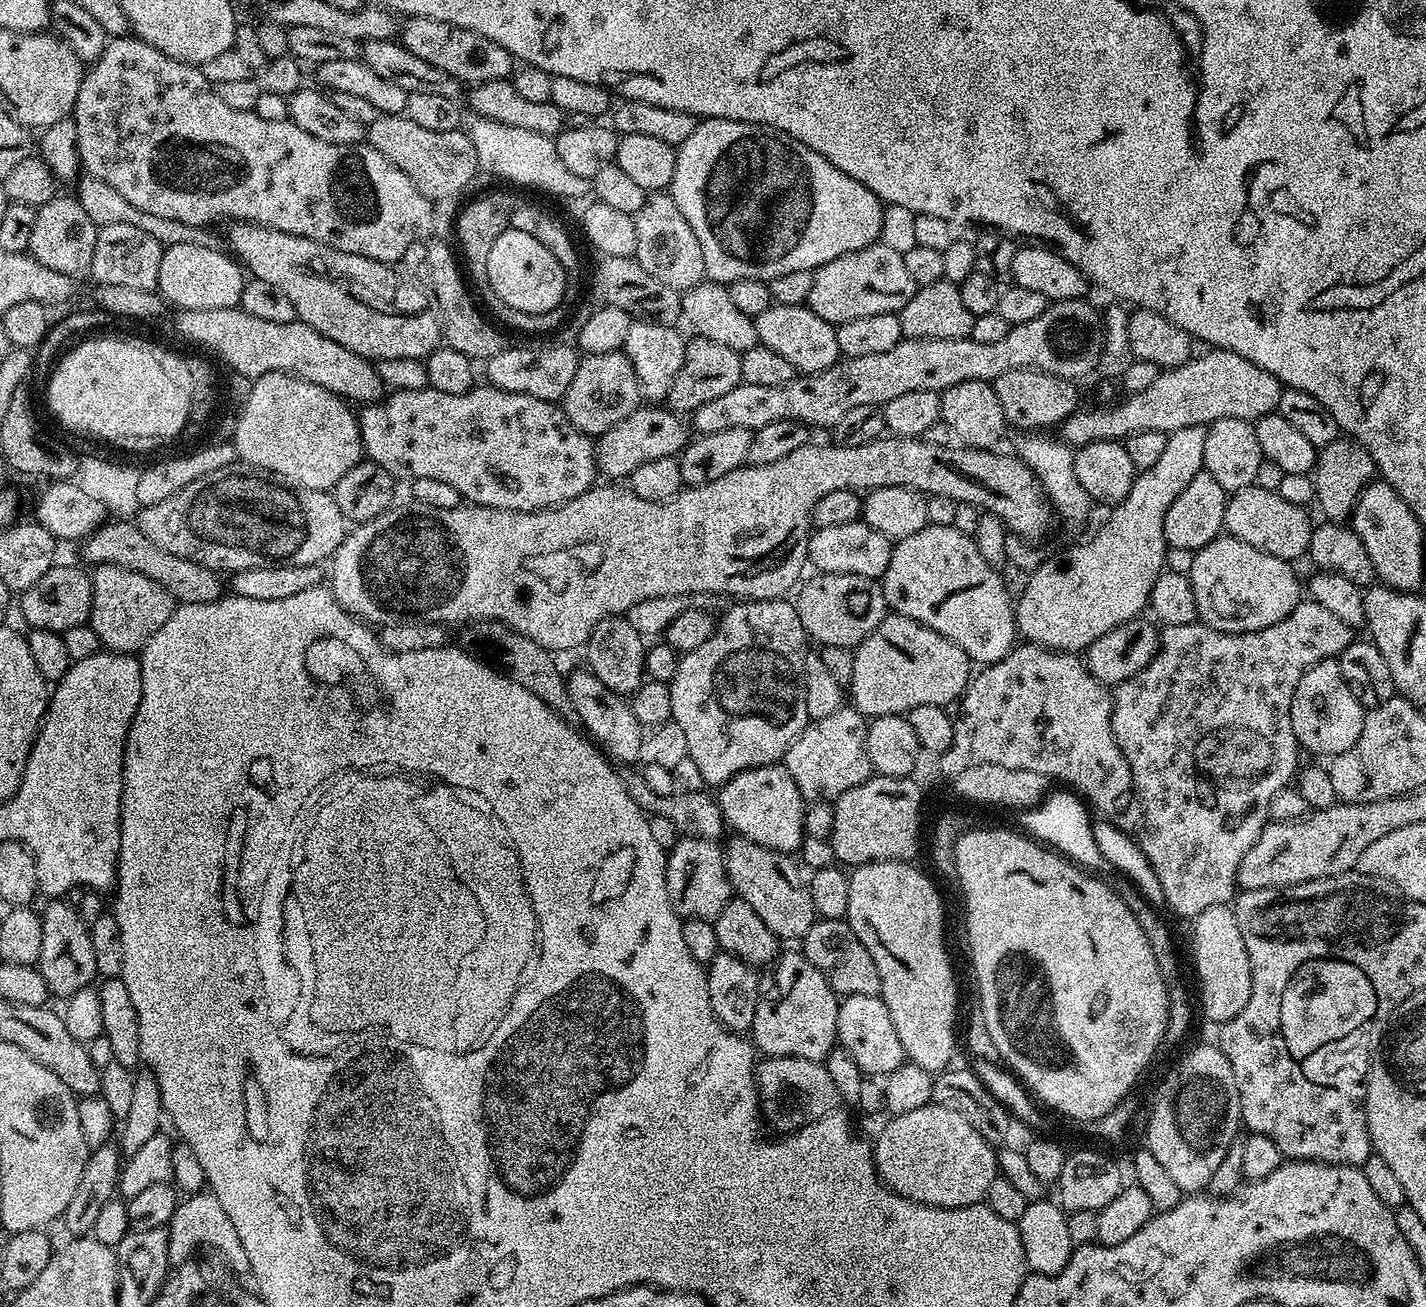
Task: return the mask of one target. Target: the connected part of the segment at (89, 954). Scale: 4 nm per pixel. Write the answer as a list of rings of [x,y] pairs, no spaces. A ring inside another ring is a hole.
[[[63,898],[49,899],[42,922],[42,950],[38,967],[53,997],[69,998],[97,979],[94,945],[90,942],[89,925],[84,924],[77,909]],[[93,980],[93,981],[92,981]]]

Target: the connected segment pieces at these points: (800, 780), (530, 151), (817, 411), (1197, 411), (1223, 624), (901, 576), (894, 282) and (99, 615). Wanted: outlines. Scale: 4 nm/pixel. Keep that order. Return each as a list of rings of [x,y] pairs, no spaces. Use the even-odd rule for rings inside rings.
[[[851,706],[834,710],[826,718],[809,720],[782,761],[805,802],[834,802],[846,790],[868,781],[874,769],[866,750],[867,733],[866,717]]]
[[[476,118],[473,121],[467,134],[474,142],[474,154],[481,173],[489,172],[500,180],[509,180],[510,183],[521,184],[524,188],[537,188],[538,191],[549,192],[552,196],[565,196],[568,200],[589,195],[590,181],[578,178],[578,174],[573,174],[558,159],[553,137],[534,134],[531,130],[521,130],[519,126],[506,126],[493,120]]]
[[[1087,299],[1079,300],[1057,300],[1049,303],[1048,309],[1042,314],[1042,318],[1034,318],[1031,322],[1025,324],[1013,324],[1008,329],[1006,338],[1001,338],[999,342],[974,342],[971,338],[966,340],[910,340],[901,338],[898,346],[894,346],[894,350],[886,350],[883,354],[866,354],[866,358],[841,358],[837,360],[834,366],[830,366],[821,372],[810,372],[807,374],[797,374],[790,382],[782,382],[782,386],[754,386],[753,384],[740,383],[734,386],[734,390],[728,391],[726,394],[714,398],[714,402],[705,402],[702,406],[698,406],[698,410],[690,413],[690,424],[697,433],[714,434],[718,430],[734,430],[735,428],[748,428],[753,433],[759,431],[764,426],[769,426],[774,422],[782,422],[783,420],[795,421],[800,425],[805,425],[809,429],[824,428],[830,430],[849,410],[854,410],[854,406],[870,406],[871,404],[883,406],[888,404],[894,398],[898,398],[901,394],[910,394],[910,390],[930,390],[931,392],[941,393],[944,389],[954,386],[958,382],[970,382],[971,380],[986,380],[994,382],[1002,374],[1006,374],[1015,368],[1038,368],[1042,372],[1048,372],[1051,376],[1061,376],[1073,382],[1080,382],[1083,376],[1088,376],[1093,371],[1097,371],[1100,356],[1104,348],[1104,322],[1101,313],[1096,313],[1096,308],[1092,304],[1087,304]]]
[[[1221,348],[1205,352],[1208,352],[1205,356],[1197,355],[1182,366],[1161,371],[1147,390],[1131,393],[1124,401],[1092,408],[1089,412],[1073,412],[1059,425],[1059,435],[1065,444],[1078,449],[1099,440],[1123,442],[1142,430],[1177,432],[1186,426],[1207,426],[1222,418],[1255,422],[1279,409],[1282,385],[1278,378],[1233,352]]]
[[[1221,534],[1216,539],[1211,540],[1206,546],[1197,548],[1191,557],[1192,565],[1186,568],[1188,581],[1194,586],[1194,602],[1198,606],[1198,617],[1203,623],[1208,624],[1214,630],[1222,630],[1223,632],[1257,632],[1263,628],[1274,626],[1274,622],[1282,622],[1288,615],[1295,610],[1296,605],[1302,600],[1302,580],[1296,577],[1296,572],[1291,563],[1282,558],[1274,558],[1274,554],[1266,554],[1262,550],[1258,550],[1258,546],[1249,546],[1247,542],[1242,542],[1238,538]]]
[[[927,524],[918,534],[895,541],[890,554],[890,566],[882,577],[884,600],[895,615],[905,616],[942,633],[947,640],[954,642],[968,656],[969,660],[980,666],[987,666],[1006,658],[1018,640],[1016,614],[1013,597],[1008,597],[1001,573],[978,554],[975,539],[959,532],[952,526]]]
[[[883,242],[842,254],[842,258],[834,258],[834,262],[826,262],[813,271],[812,278],[807,307],[812,308],[818,318],[837,326],[870,314],[899,314],[918,287],[906,271],[904,254],[890,250]]]
[[[97,564],[91,569],[92,577],[92,618],[91,625],[94,634],[98,634],[101,645],[109,652],[139,653],[149,638],[171,618],[178,604],[172,596],[154,578],[146,578],[146,574],[134,574],[134,570],[126,570],[113,564]]]

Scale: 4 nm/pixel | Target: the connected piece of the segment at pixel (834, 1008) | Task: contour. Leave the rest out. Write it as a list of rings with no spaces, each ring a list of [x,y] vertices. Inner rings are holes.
[[[785,951],[763,973],[758,994],[758,1010],[750,1029],[755,1047],[765,1057],[793,1056],[807,1060],[823,1061],[837,1047],[836,1027],[840,1000],[836,991],[810,966],[803,951]]]

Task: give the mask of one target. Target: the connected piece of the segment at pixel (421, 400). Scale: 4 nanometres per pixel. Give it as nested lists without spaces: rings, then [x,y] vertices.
[[[473,386],[466,394],[442,394],[442,390],[434,390],[426,387],[422,390],[402,390],[392,392],[376,401],[375,404],[365,404],[359,409],[360,440],[364,444],[364,456],[372,463],[382,466],[397,481],[411,482],[418,478],[438,478],[438,482],[447,482],[454,486],[458,494],[465,501],[501,508],[502,510],[514,510],[515,512],[543,512],[546,508],[554,508],[558,504],[565,504],[567,500],[578,498],[586,489],[593,487],[597,479],[596,450],[593,437],[579,432],[577,428],[566,418],[563,407],[557,406],[550,400],[530,398],[526,394],[514,394],[501,388],[491,386]]]

